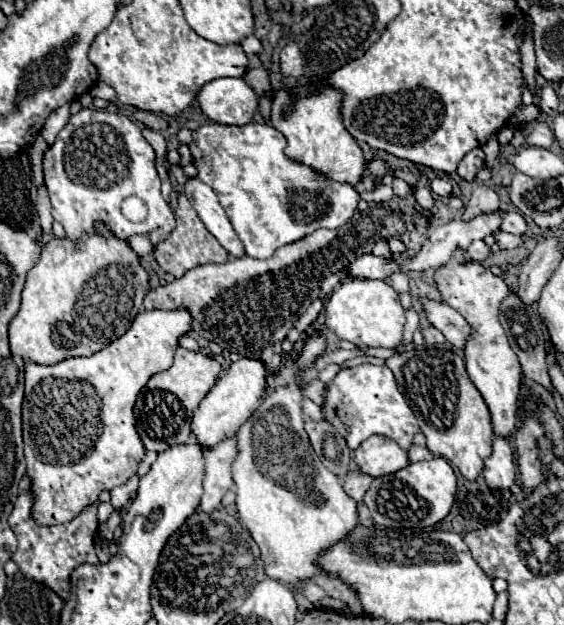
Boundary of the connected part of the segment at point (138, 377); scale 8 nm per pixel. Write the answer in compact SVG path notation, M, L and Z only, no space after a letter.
M186 309L180 311L142 311L138 313L138 317L134 319L134 323L130 325L130 329L116 341L112 341L110 345L106 345L104 349L100 349L98 353L90 355L90 357L72 357L72 359L64 359L56 365L38 365L38 363L26 363L26 397L24 397L24 405L22 405L22 431L24 431L24 457L26 457L26 471L32 479L32 493L34 493L34 509L32 515L40 525L56 525L56 523L66 523L70 519L74 519L84 507L92 505L98 501L100 491L110 491L118 485L124 485L136 471L140 461L146 457L146 449L142 447L142 441L138 439L138 429L134 423L134 403L138 393L142 391L142 387L146 387L150 375L158 373L158 371L166 371L172 363L174 351L178 349L178 339L190 331L190 323L192 317Z

